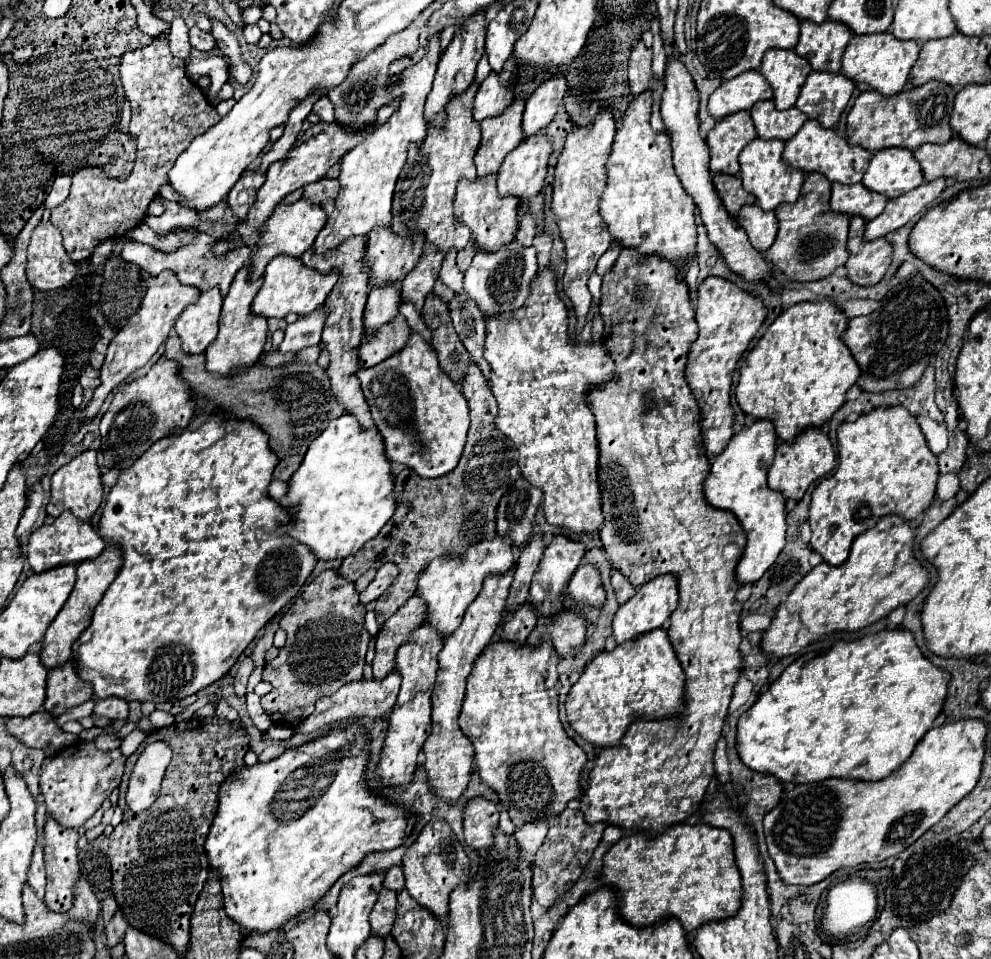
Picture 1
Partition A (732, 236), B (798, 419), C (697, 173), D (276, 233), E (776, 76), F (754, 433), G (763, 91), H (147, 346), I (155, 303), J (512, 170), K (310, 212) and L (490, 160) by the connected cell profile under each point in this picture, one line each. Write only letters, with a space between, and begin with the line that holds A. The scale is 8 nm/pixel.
A C
B
D K
E
F
G
H I
J
L

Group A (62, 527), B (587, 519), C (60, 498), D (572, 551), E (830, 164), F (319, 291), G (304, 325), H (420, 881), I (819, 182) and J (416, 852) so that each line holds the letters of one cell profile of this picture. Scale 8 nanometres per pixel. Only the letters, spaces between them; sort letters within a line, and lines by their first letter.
A
B
C
D
E
F
G
H J
I

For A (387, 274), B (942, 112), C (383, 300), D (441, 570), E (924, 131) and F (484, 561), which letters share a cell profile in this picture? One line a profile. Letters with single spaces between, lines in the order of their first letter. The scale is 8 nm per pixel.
A
B E
C
D F

